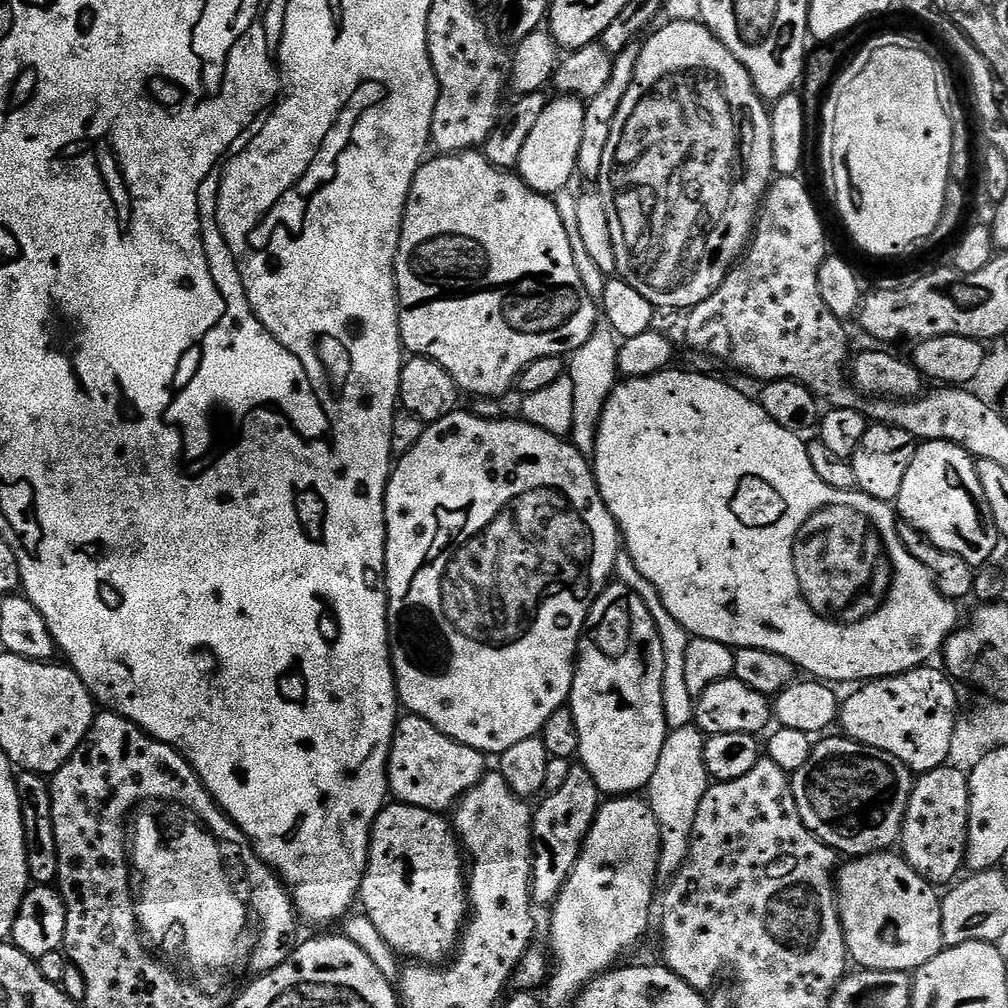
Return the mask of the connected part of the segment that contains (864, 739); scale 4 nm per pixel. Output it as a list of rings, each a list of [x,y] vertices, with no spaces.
[[[932,667],[911,668],[897,676],[861,683],[857,692],[843,697],[838,717],[839,731],[847,739],[886,753],[905,769],[912,771],[913,768],[913,773],[923,774],[945,767],[958,721],[957,685],[939,667]]]

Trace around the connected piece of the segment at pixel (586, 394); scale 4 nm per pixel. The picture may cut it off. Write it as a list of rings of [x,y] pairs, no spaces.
[[[597,319],[594,334],[586,342],[586,346],[578,346],[566,360],[566,376],[574,386],[574,418],[570,433],[570,443],[579,452],[592,454],[596,451],[596,435],[602,418],[602,410],[612,391],[615,390],[620,376],[618,354],[620,344],[617,333],[612,331],[607,320]]]

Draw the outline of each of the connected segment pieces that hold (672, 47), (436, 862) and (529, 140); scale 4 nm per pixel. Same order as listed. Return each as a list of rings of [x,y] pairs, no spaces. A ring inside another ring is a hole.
[[[668,20],[662,24],[643,41],[634,70],[634,82],[630,82],[630,90],[626,90],[626,98],[622,98],[618,114],[614,114],[614,126],[610,126],[610,142],[606,142],[606,154],[602,154],[602,174],[598,181],[598,191],[602,202],[606,202],[606,214],[610,217],[610,238],[614,242],[614,258],[619,279],[634,286],[634,290],[638,290],[638,294],[642,294],[642,298],[646,298],[646,302],[650,302],[653,309],[691,310],[706,302],[706,298],[710,298],[710,294],[714,294],[714,290],[722,286],[726,274],[741,259],[751,241],[764,195],[768,193],[768,186],[774,179],[770,134],[772,118],[765,101],[756,93],[756,88],[752,85],[752,75],[746,70],[746,66],[742,66],[742,62],[738,62],[738,58],[734,58],[734,54],[730,54],[724,43],[700,20]]]
[[[392,802],[384,807],[377,814],[375,822],[372,823],[372,840],[368,844],[368,869],[364,872],[364,880],[360,884],[360,894],[358,897],[359,903],[361,905],[364,903],[364,908],[362,908],[363,915],[368,916],[370,922],[374,922],[378,934],[382,934],[382,938],[386,938],[386,942],[396,951],[397,957],[405,958],[404,956],[409,956],[409,961],[419,962],[425,966],[443,965],[453,955],[461,931],[466,923],[466,917],[470,912],[468,889],[466,887],[466,860],[462,855],[462,845],[454,831],[453,825],[449,821],[447,824],[444,819],[445,817],[439,812],[431,812],[425,808],[410,806],[409,804]]]
[[[557,95],[549,99],[546,110],[542,110],[534,130],[526,138],[526,146],[522,146],[518,175],[527,188],[552,198],[573,183],[572,176],[574,180],[577,175],[578,146],[582,146],[584,106],[585,101],[575,96]]]

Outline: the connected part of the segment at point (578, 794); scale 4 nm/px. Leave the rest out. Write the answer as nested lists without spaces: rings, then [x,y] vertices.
[[[573,766],[566,782],[543,799],[532,817],[532,898],[537,905],[551,906],[570,878],[580,848],[600,809],[602,794],[584,767]]]

